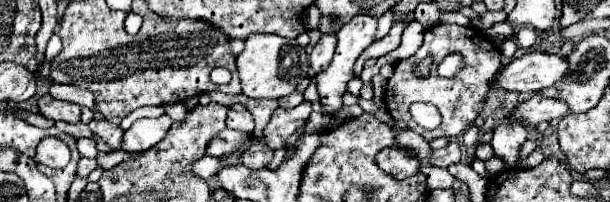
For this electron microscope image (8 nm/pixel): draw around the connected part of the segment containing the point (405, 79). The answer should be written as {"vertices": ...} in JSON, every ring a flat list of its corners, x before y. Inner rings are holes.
{"vertices":[[437,23,435,27,425,31,425,39,423,45,419,47,419,51,407,59,407,61,399,61,395,65,393,75,389,77,387,85,385,85,385,93,383,93,383,103,389,111,389,115,395,121,405,121,409,125,409,129,417,131,419,135,423,135,423,139,429,143,437,137,455,137,459,133,463,133,467,127,471,127,471,123,479,117,481,109,485,107,487,101,487,93,491,89,491,77,495,77,495,73,501,67,501,53,497,53,495,45,483,37,481,33,473,31,471,27,461,27,461,25,447,25,447,23],[451,51,459,51,465,59,465,67,451,79,443,79,437,75,437,63],[431,57,433,65,429,69,427,77,417,77,415,75,415,65,423,59],[415,101,427,101,433,103,443,121,439,125,439,129,435,131,425,131,421,129,409,115,409,105]]}

